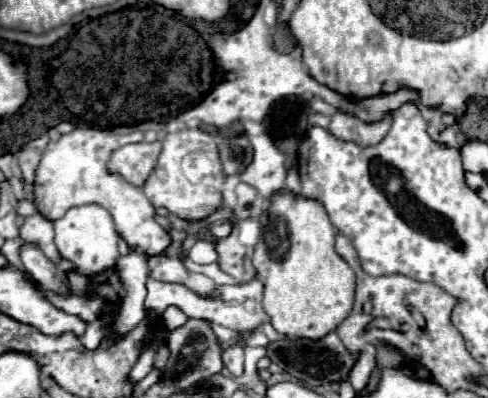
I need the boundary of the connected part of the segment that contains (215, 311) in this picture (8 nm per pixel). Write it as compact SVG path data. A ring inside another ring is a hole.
M149 278L147 290L149 290L149 294L145 300L145 310L147 310L147 316L151 316L151 318L159 316L169 304L175 304L189 318L205 318L215 324L223 324L239 334L251 334L263 322L267 322L267 316L261 306L263 284L257 278L253 278L251 282L245 282L245 284L237 284L237 286L219 286L209 296L197 296L197 292L193 292L181 284L165 284L165 282L157 282L153 278Z

